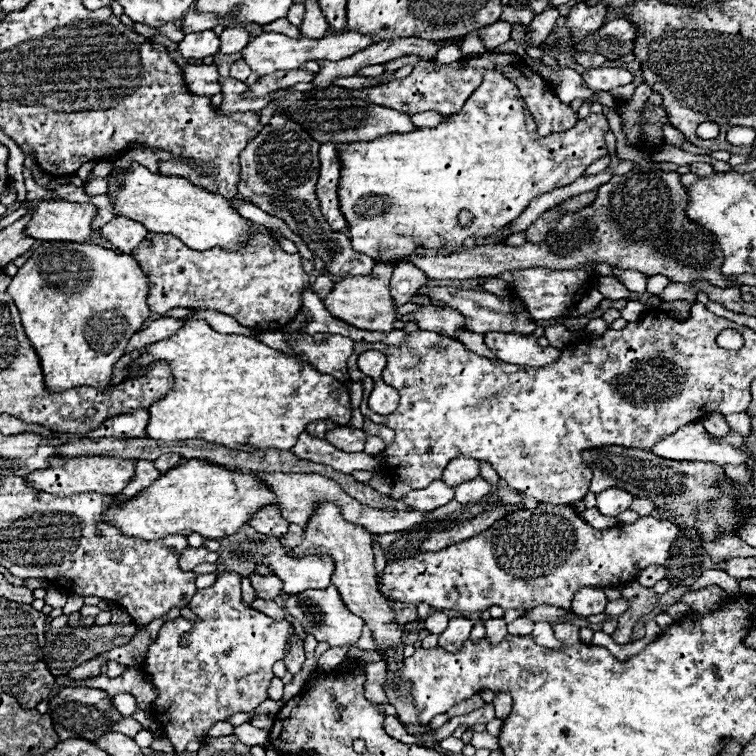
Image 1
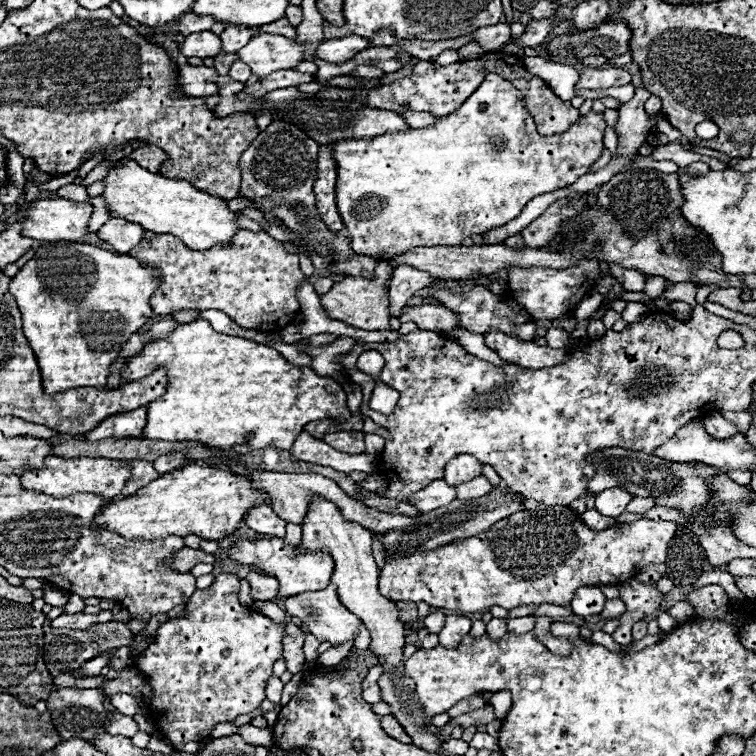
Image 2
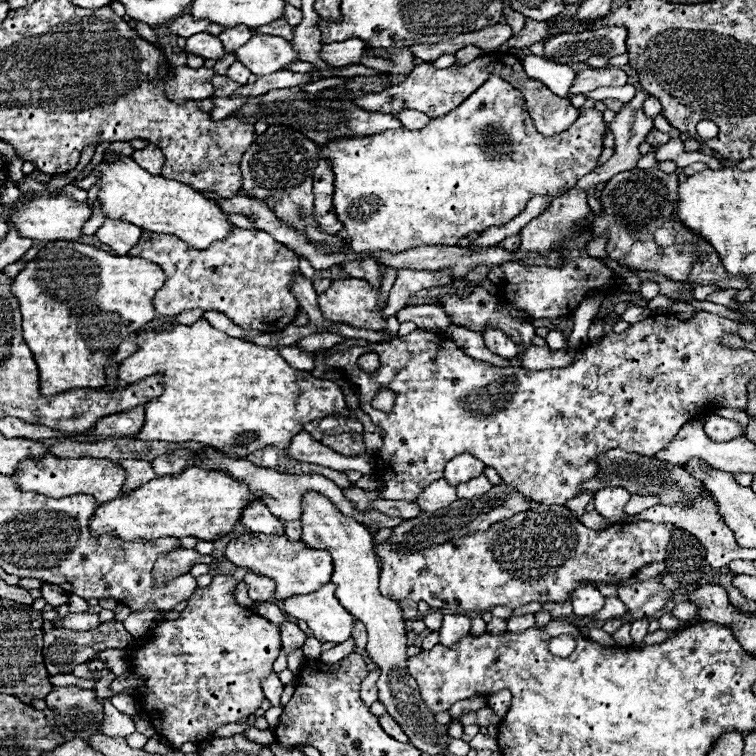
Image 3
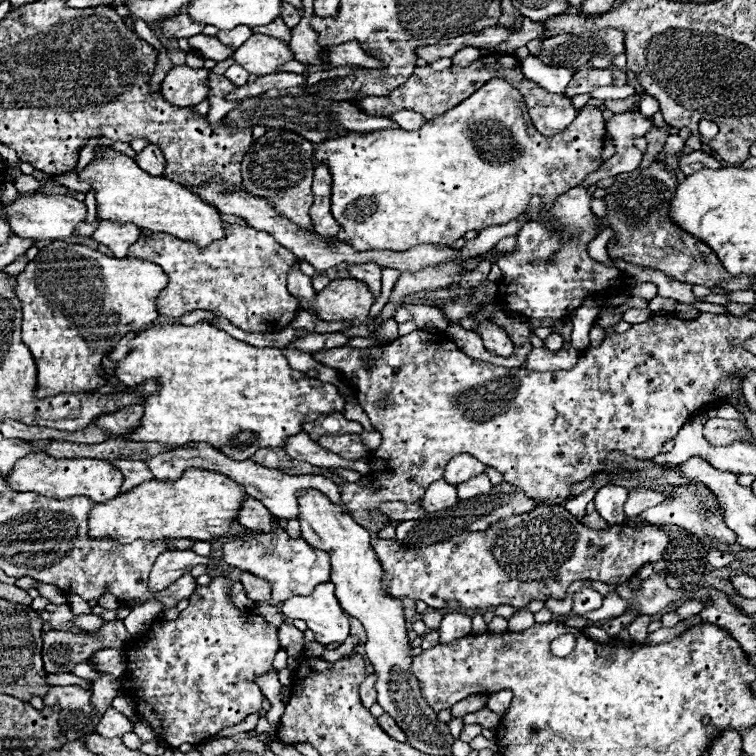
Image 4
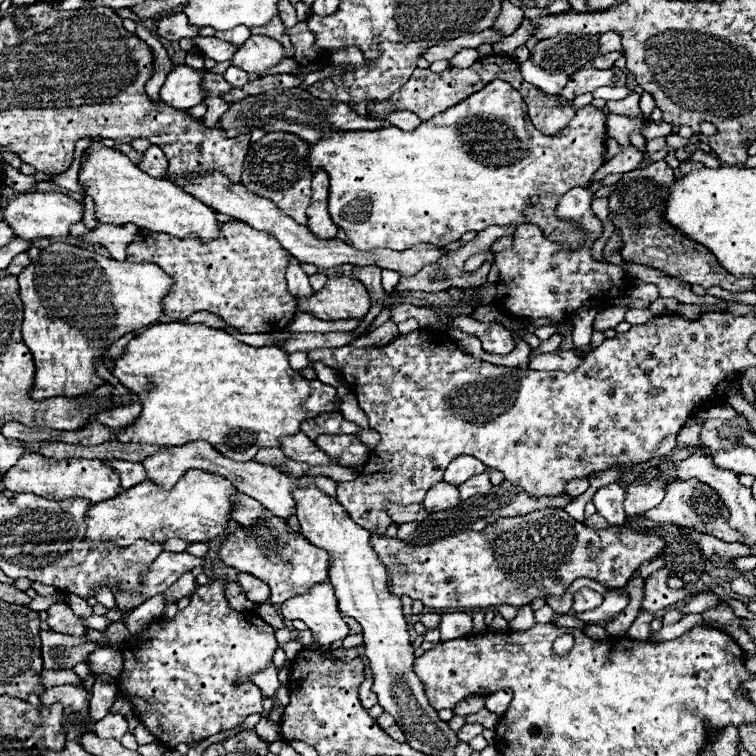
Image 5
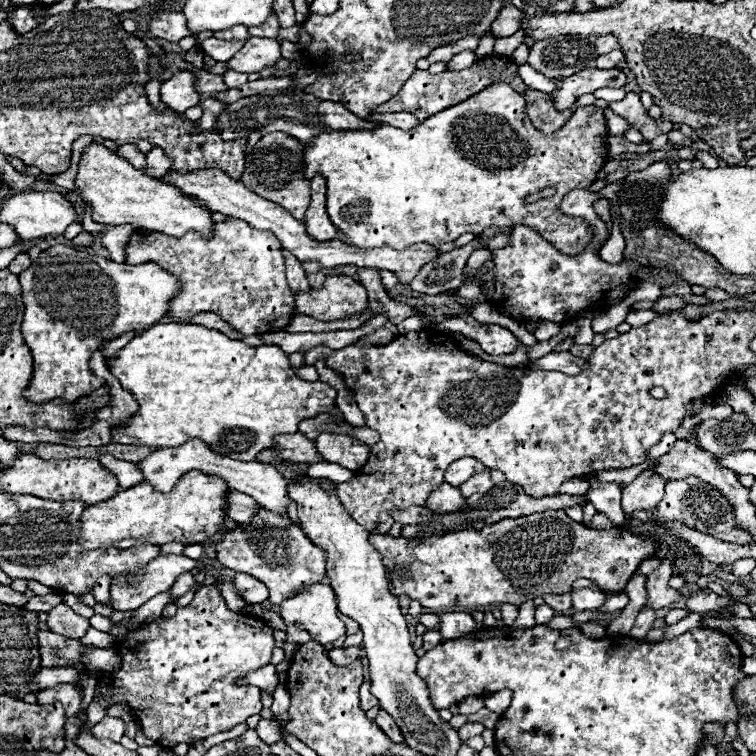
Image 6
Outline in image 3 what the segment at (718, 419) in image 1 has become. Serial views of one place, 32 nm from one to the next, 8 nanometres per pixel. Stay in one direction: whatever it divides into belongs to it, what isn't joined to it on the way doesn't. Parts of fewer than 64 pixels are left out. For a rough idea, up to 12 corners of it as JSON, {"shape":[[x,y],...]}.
{"shape":[[718,414],[704,420],[704,432],[716,442],[744,436],[740,424]]}

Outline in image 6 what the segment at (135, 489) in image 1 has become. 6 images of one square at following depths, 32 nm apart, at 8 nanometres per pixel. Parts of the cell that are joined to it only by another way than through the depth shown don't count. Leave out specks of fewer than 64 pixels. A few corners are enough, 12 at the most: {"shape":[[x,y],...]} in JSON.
{"shape":[[98,458],[104,468],[118,476],[120,488],[132,488],[144,482],[136,464],[108,458]]}

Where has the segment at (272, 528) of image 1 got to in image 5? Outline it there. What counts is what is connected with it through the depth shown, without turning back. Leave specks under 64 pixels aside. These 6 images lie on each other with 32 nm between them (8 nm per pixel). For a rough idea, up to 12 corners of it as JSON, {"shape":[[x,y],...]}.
{"shape":[[242,494],[232,520],[242,526],[258,526],[266,508]]}

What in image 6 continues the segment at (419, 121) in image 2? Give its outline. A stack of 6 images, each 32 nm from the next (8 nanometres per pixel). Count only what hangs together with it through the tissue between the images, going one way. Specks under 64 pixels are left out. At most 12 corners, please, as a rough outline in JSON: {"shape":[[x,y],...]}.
{"shape":[[410,112],[370,114],[384,122],[402,130],[412,130],[418,118]]}

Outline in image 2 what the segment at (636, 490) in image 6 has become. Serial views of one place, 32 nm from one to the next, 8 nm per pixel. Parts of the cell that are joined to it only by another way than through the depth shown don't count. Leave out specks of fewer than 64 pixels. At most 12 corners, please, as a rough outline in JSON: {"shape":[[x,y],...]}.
{"shape":[[634,496],[626,510],[644,514],[654,506],[652,498]]}

